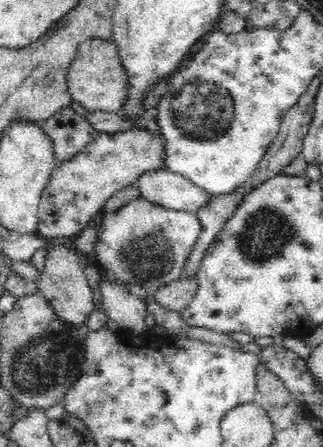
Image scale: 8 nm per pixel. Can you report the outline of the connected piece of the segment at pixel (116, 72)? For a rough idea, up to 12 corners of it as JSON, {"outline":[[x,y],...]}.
{"outline":[[84,40],[68,68],[74,101],[116,113],[128,75],[113,40]]}

